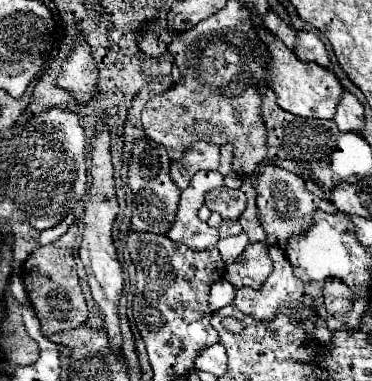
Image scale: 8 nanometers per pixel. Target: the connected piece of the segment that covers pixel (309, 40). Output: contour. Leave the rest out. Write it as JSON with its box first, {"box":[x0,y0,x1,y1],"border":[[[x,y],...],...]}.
{"box":[294,32,330,68],"border":[[[300,32],[298,34],[294,54],[302,62],[316,62],[322,68],[328,68],[330,66],[330,58],[328,58],[326,46],[324,46],[324,42],[314,32]]]}

